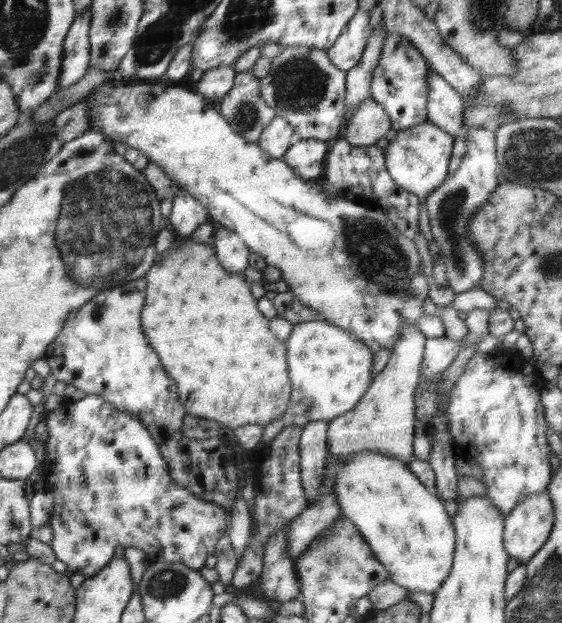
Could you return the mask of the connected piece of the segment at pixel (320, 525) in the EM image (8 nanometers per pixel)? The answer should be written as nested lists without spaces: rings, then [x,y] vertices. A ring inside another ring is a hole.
[[[335,491],[325,495],[319,502],[307,506],[289,523],[287,549],[289,549],[291,559],[296,561],[307,550],[313,538],[325,527],[331,526],[341,514]]]

